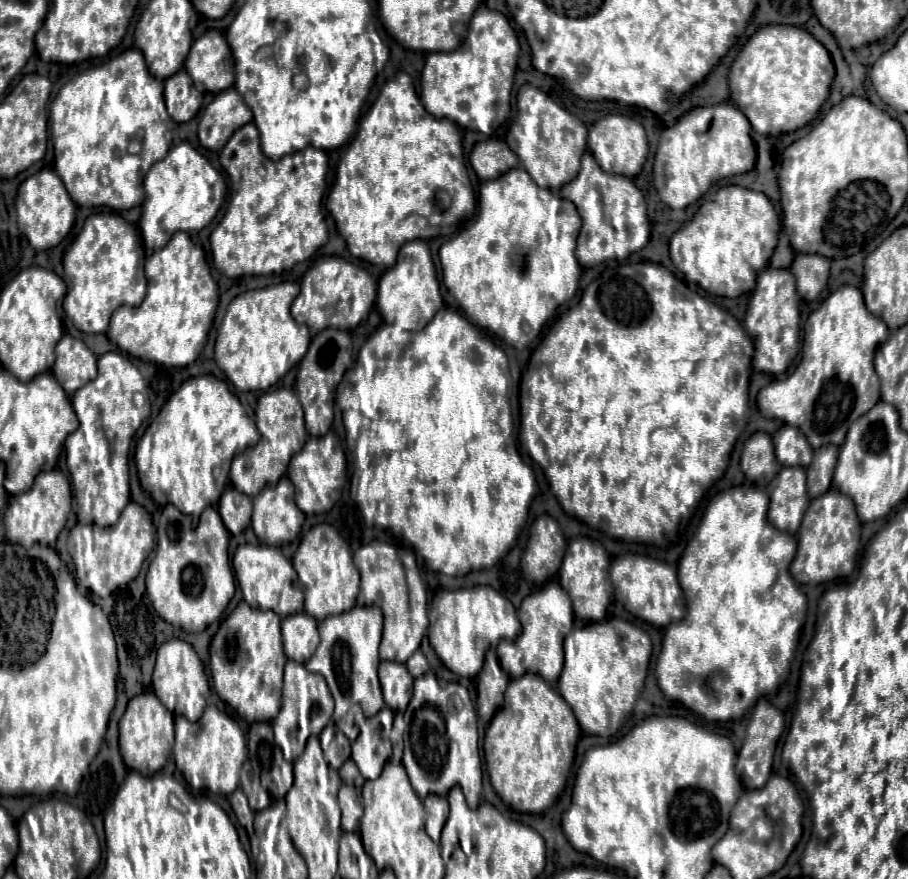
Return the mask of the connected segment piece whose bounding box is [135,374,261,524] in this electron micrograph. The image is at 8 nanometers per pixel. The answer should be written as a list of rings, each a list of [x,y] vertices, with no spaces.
[[[203,374],[189,378],[161,408],[157,418],[151,422],[151,426],[145,430],[143,438],[139,440],[135,448],[135,464],[139,472],[139,480],[143,490],[147,490],[157,504],[171,502],[173,506],[179,504],[179,510],[193,518],[197,524],[201,512],[207,506],[215,506],[219,502],[221,492],[225,490],[227,478],[229,478],[229,466],[237,452],[243,452],[247,446],[257,444],[261,440],[261,434],[257,432],[255,422],[245,414],[241,402],[231,392],[225,380]]]

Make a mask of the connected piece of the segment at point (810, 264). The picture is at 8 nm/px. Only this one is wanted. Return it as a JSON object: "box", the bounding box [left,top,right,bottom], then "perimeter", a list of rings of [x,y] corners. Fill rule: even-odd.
{"box":[791,254,829,300],"perimeter":[[[797,254],[791,268],[797,278],[797,292],[803,300],[815,300],[829,280],[829,260],[825,256]]]}

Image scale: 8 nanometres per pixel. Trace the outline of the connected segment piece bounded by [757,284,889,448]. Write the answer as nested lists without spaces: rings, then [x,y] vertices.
[[[841,286],[805,322],[801,362],[783,382],[771,382],[757,394],[759,412],[797,426],[813,448],[845,442],[849,426],[879,402],[879,376],[873,368],[873,354],[889,336],[883,320],[875,318],[863,302],[861,290]]]

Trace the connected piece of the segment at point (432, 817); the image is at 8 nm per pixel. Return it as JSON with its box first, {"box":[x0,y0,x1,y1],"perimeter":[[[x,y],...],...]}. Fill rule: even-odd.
{"box":[425,794,449,844],"perimeter":[[[429,794],[425,800],[425,830],[431,836],[431,840],[435,844],[439,844],[439,836],[441,836],[441,828],[449,816],[449,802],[445,796],[439,794]]]}

